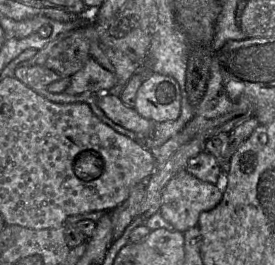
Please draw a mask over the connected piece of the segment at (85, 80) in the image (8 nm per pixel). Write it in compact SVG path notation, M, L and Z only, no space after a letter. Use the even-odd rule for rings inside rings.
M90 58L81 70L70 77L70 84L64 92L69 95L109 93L115 85L115 75Z

